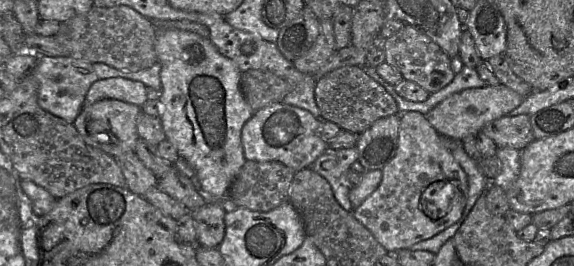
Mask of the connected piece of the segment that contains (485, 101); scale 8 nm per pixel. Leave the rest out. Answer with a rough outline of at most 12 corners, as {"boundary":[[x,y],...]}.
{"boundary":[[501,84],[447,97],[425,116],[463,141],[524,98]]}

